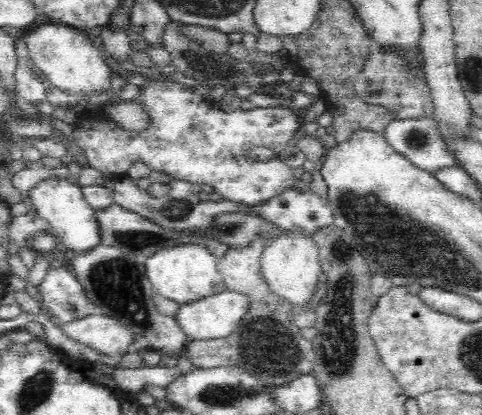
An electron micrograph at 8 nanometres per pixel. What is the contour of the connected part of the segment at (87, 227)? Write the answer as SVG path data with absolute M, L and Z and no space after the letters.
M49 178L41 182L26 195L26 201L53 229L55 235L61 240L61 250L69 248L75 252L90 251L100 242L99 223L95 217L95 210L85 201L84 195L78 186L70 184L66 179L56 180Z

